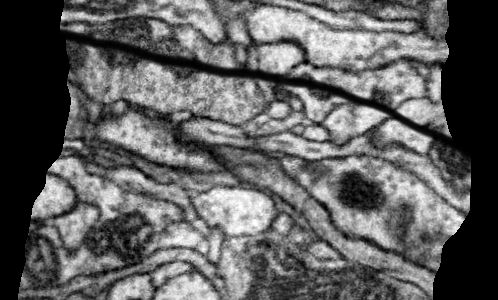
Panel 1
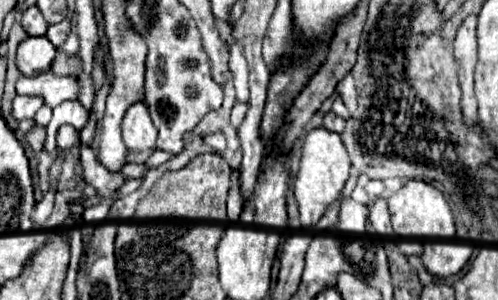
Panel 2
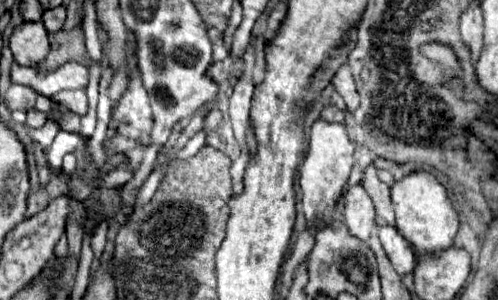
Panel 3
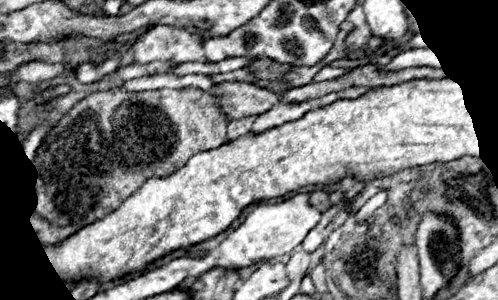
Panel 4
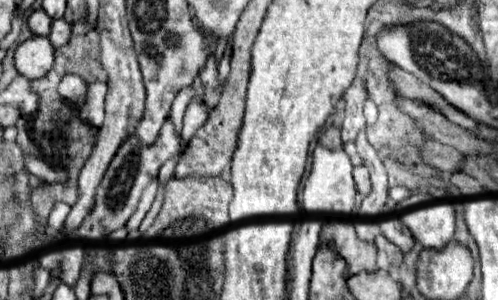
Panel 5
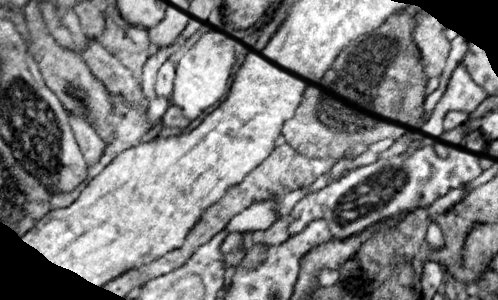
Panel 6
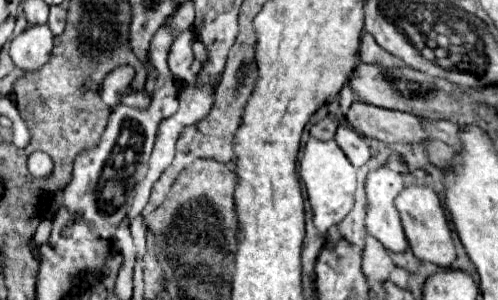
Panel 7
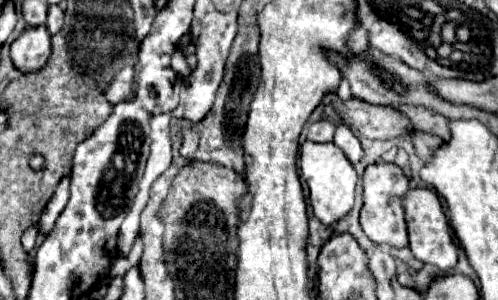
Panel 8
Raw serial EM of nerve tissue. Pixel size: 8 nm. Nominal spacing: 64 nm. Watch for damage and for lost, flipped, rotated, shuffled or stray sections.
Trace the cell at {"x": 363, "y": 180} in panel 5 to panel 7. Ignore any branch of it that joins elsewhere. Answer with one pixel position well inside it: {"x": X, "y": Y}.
{"x": 358, "y": 153}

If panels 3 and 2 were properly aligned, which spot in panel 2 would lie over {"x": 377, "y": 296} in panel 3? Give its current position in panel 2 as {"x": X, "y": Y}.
{"x": 382, "y": 275}

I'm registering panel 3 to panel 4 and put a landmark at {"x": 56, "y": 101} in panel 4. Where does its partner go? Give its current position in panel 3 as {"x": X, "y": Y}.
{"x": 98, "y": 285}

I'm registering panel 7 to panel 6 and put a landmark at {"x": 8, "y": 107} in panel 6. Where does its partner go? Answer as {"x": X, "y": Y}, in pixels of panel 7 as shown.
{"x": 472, "y": 43}

